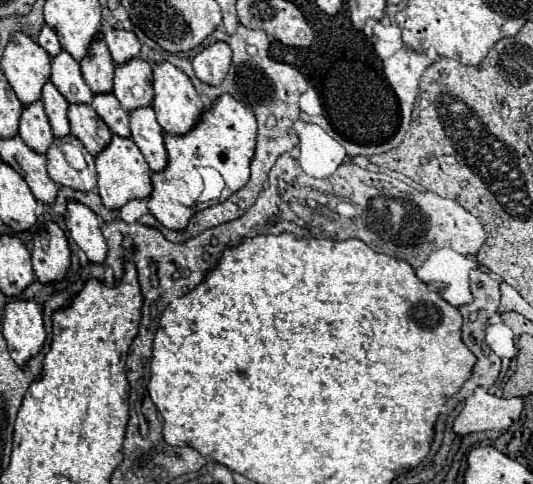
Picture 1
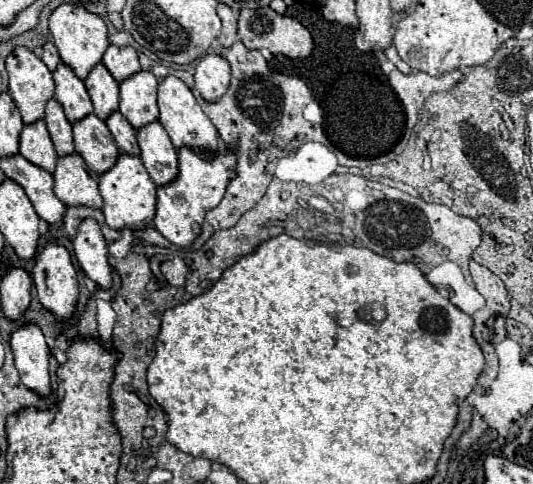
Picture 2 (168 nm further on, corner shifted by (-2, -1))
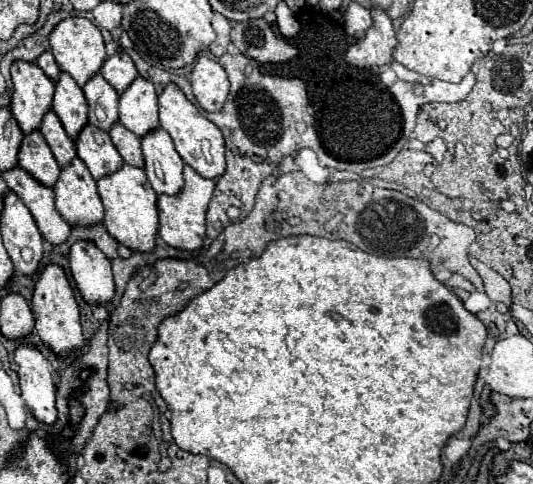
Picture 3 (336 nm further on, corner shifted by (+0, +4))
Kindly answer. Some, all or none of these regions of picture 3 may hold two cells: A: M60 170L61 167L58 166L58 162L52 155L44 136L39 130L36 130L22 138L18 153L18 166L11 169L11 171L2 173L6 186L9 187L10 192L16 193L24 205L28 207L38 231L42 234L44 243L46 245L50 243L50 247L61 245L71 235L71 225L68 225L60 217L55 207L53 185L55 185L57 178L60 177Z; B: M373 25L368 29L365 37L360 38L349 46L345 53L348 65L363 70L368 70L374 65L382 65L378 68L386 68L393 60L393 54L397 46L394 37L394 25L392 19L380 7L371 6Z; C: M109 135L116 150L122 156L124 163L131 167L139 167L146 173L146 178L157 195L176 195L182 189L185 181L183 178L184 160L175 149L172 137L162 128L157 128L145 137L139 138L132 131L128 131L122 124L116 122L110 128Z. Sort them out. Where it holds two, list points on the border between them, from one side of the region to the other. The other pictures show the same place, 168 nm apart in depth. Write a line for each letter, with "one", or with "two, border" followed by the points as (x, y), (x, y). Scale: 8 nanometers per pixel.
A: two, border (18, 166), (31, 174), (41, 184), (52, 188)
B: one
C: two, border (141, 138), (140, 147), (144, 161), (143, 168)

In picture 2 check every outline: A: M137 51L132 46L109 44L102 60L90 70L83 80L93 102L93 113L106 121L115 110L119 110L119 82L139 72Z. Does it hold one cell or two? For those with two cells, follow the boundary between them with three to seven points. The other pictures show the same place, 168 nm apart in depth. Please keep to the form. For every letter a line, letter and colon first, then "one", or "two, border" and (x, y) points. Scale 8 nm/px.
A: two, border (101, 60), (109, 73), (118, 82)

